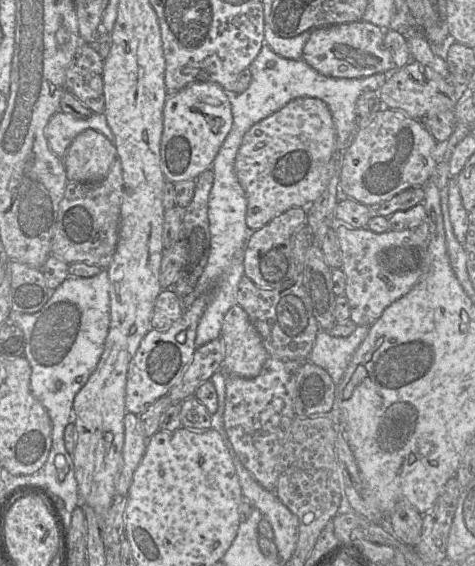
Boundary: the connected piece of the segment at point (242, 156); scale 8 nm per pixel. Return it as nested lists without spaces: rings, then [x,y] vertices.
[[[296,98],[254,124],[244,135],[235,159],[236,176],[247,199],[246,224],[251,231],[293,207],[313,203],[331,175],[336,142],[332,114],[318,98]]]

